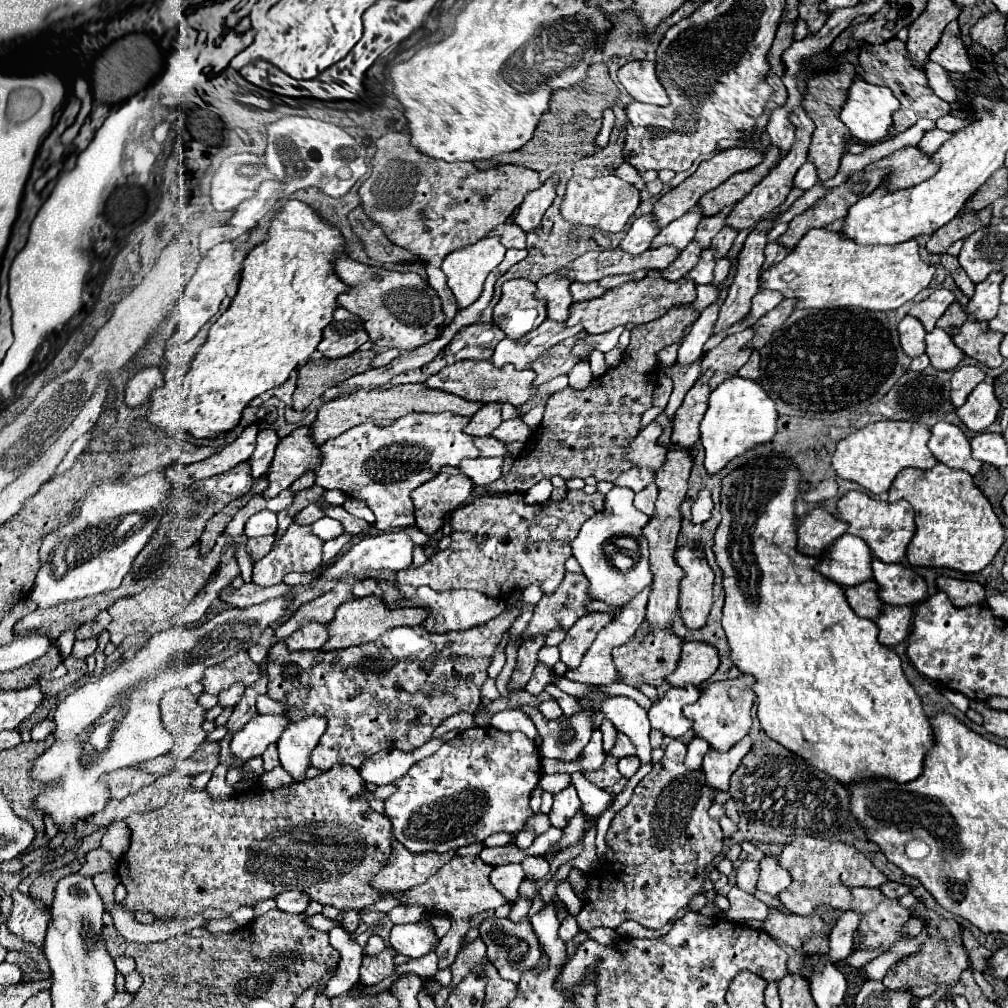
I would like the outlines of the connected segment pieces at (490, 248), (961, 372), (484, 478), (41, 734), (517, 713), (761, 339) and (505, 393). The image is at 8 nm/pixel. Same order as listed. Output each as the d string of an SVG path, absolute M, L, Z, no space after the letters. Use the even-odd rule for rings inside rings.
M481 238L479 242L445 256L441 268L455 294L457 308L467 308L479 298L487 274L501 264L503 256L505 248L497 238Z
M963 366L957 368L951 376L951 400L953 406L959 408L965 404L969 392L975 388L975 384L985 380L985 372L977 366Z
M465 458L459 464L459 470L467 474L473 484L485 486L489 482L495 482L501 476L503 468L503 458Z
M41 720L39 724L33 726L31 736L33 736L33 740L45 740L49 734L53 734L53 728L55 728L53 720Z
M505 709L495 714L490 724L503 732L521 731L532 740L538 734L532 720L519 709Z
M785 298L781 304L777 304L773 310L769 310L769 312L753 326L755 336L753 336L753 340L751 340L747 346L755 348L755 350L761 348L761 346L769 340L769 336L789 318L789 314L791 314L793 308L795 308L795 302L797 302L797 300Z
M465 360L465 362L455 362L451 366L445 366L439 374L431 376L427 380L429 388L445 390L449 394L461 396L465 400L475 400L475 402L509 402L513 406L523 406L525 402L533 400L537 394L537 386L533 386L535 372L533 370L517 370L513 364L505 364L505 368L495 368L491 360Z

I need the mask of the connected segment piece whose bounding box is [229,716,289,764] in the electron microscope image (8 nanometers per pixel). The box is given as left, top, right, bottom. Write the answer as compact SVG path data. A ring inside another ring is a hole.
M255 716L239 732L233 734L229 744L237 764L245 764L249 758L261 756L269 744L275 744L289 720L285 716Z

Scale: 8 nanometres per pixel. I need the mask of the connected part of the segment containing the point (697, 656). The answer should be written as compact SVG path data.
M685 642L681 660L673 676L667 678L673 686L701 686L707 682L719 668L719 652L713 644L707 642Z

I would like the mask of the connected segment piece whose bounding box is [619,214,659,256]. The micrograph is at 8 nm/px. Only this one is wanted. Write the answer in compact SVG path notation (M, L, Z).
M643 214L631 224L627 236L621 240L619 246L621 246L621 250L637 256L649 248L649 244L653 242L653 238L657 234L659 234L659 228L655 226L655 216Z

